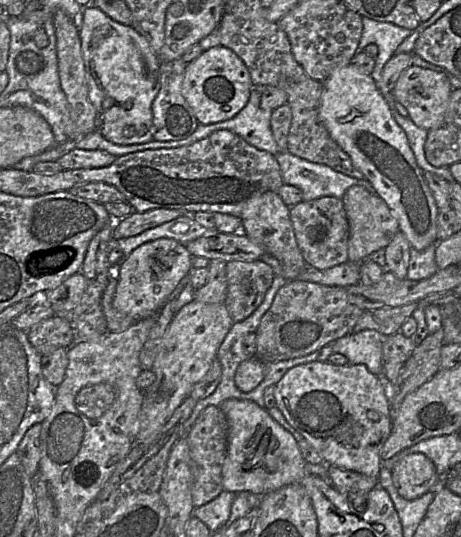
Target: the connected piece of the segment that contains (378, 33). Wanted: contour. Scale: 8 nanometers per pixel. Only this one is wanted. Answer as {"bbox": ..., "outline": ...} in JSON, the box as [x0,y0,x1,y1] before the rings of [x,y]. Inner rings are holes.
{"bbox":[358,17,413,82],"outline":[[[362,17],[362,24],[358,51],[363,50],[368,44],[375,44],[378,47],[375,67],[370,75],[375,82],[380,82],[385,64],[413,31],[390,22],[376,21],[367,17]]]}

